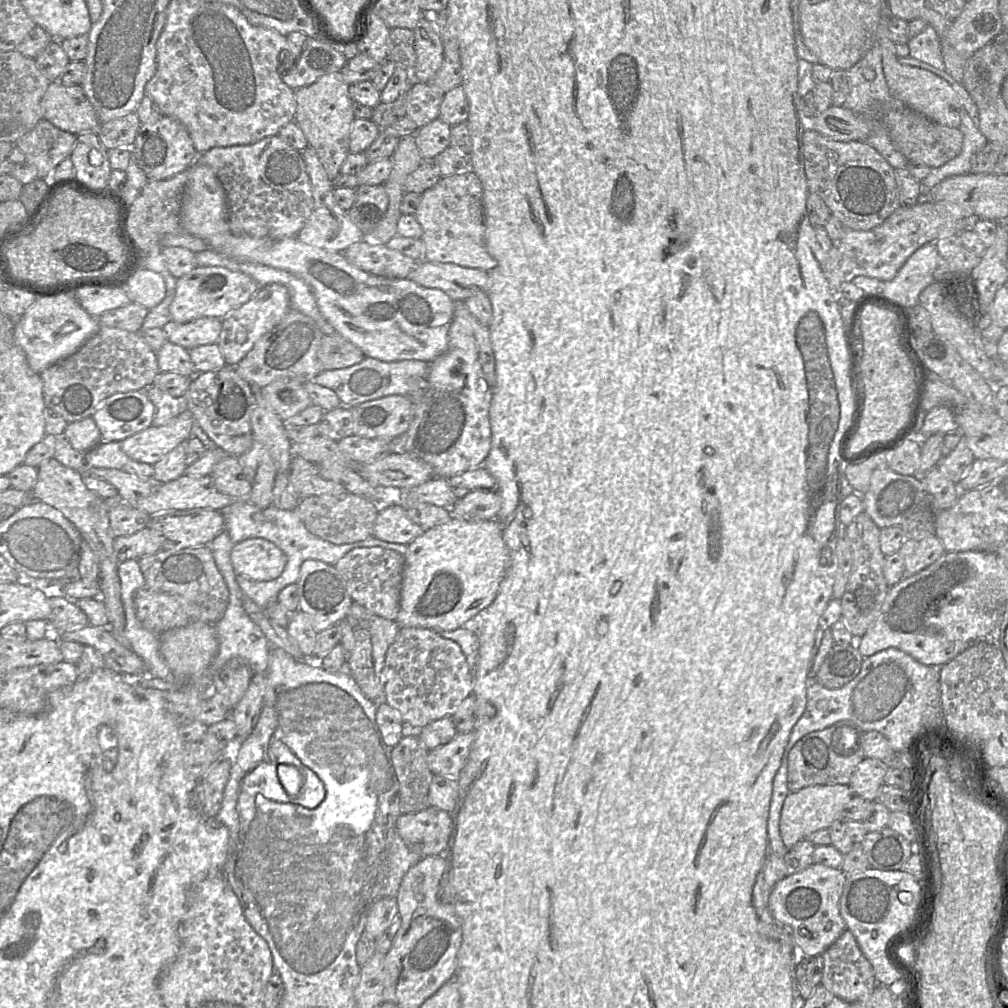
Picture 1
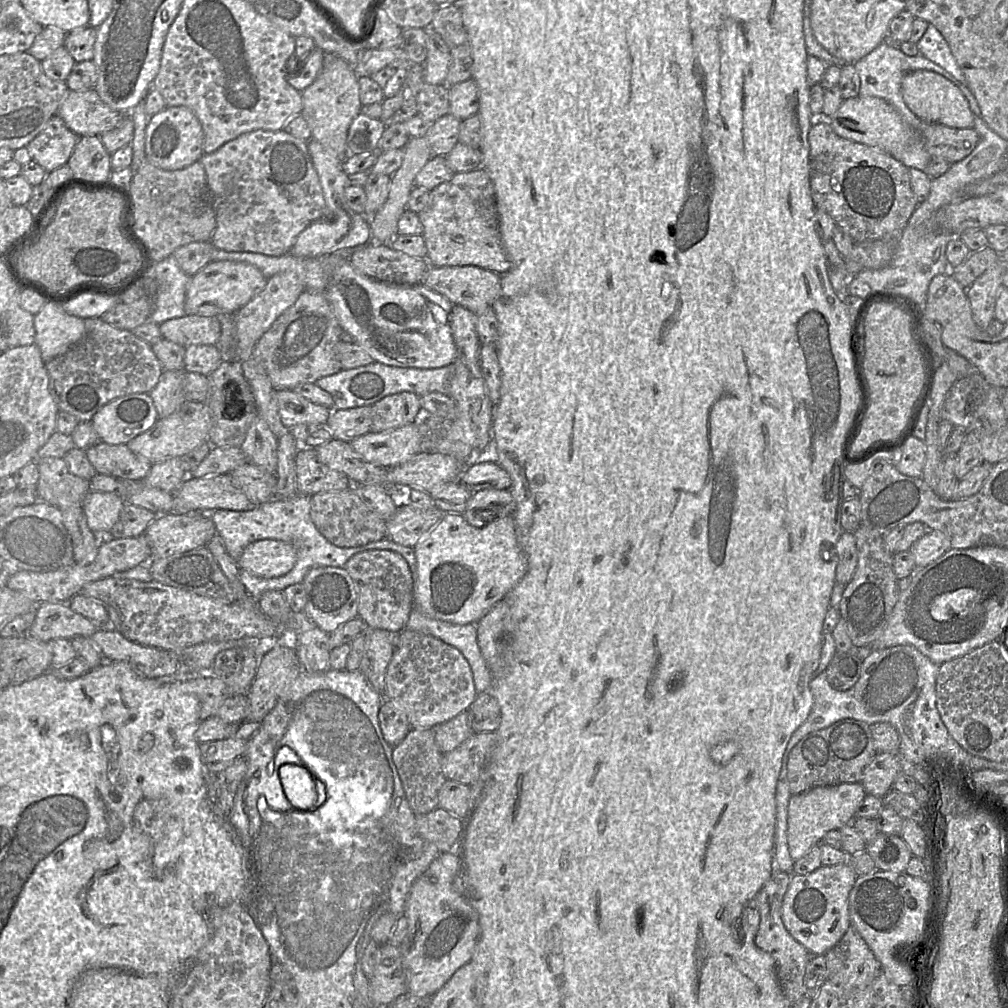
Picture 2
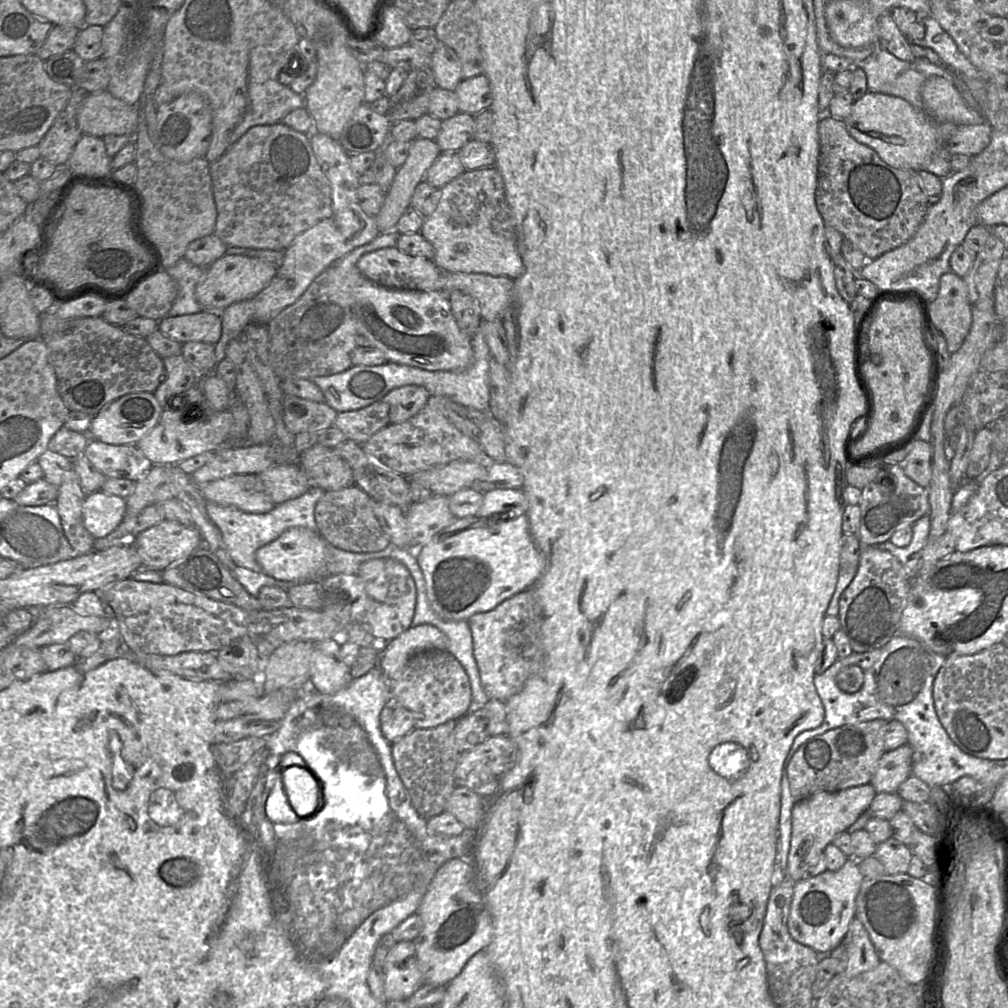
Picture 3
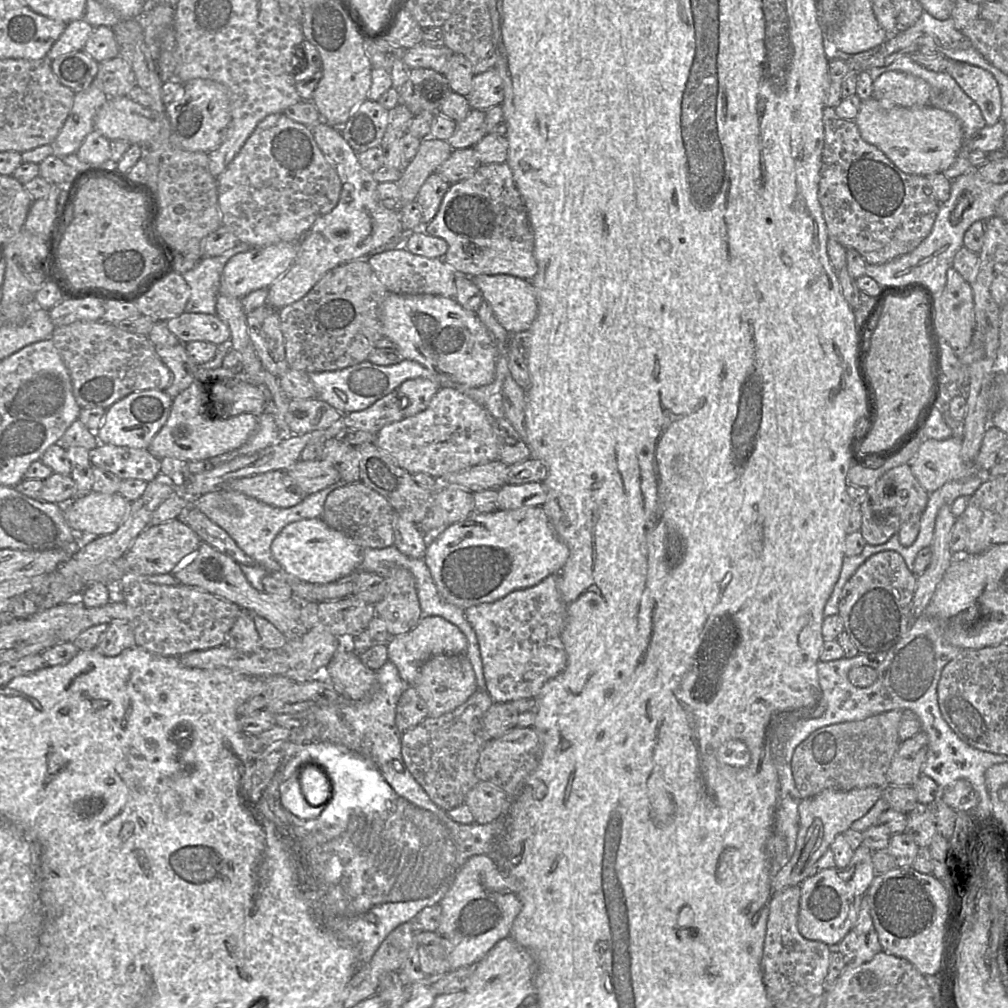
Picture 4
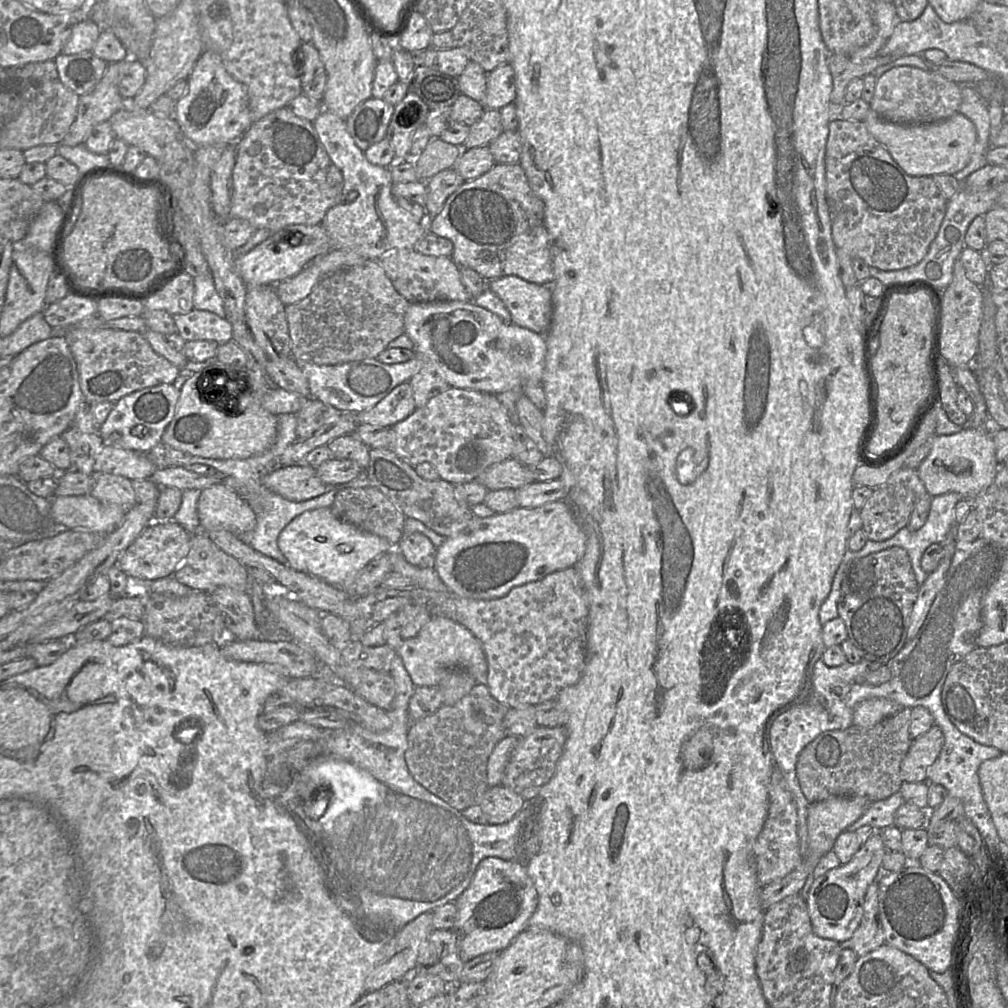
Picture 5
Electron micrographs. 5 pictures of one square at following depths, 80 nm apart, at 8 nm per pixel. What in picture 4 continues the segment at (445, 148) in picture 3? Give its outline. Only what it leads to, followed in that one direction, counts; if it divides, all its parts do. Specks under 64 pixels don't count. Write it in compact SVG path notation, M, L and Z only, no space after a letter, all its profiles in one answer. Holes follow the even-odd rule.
M471 109L463 120L457 122L453 135L447 140L454 150L471 148L486 135L486 111Z

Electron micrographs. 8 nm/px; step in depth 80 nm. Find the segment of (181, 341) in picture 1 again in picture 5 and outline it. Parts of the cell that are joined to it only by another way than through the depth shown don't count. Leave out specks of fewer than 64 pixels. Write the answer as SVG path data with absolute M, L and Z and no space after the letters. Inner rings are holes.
M193 309L187 314L173 315L177 333L186 341L215 341L219 345L233 340L232 324L226 319L221 318L213 312L206 310Z

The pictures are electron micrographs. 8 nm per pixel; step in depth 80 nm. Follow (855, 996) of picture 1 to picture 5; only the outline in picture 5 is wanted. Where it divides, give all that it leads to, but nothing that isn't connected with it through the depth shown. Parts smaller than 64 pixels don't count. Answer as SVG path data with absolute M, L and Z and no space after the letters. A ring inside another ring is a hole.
M873 881L868 887L861 922L852 937L841 943L842 949L851 949L859 957L884 945L885 935L879 920L878 905L879 881Z

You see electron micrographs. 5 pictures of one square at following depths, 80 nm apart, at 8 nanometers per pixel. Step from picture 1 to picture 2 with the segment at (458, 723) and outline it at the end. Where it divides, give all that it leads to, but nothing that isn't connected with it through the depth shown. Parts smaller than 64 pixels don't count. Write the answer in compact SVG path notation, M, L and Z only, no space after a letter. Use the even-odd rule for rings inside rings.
M477 693L475 700L466 710L471 715L473 733L495 732L501 721L497 700L488 693Z

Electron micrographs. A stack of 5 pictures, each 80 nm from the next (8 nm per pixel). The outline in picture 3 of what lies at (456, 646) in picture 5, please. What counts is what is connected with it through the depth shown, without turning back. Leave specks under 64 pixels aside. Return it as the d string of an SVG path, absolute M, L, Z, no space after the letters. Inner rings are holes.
M431 624L411 626L384 644L378 666L389 681L394 680L415 654L434 649L446 650L447 646L446 635L437 627Z

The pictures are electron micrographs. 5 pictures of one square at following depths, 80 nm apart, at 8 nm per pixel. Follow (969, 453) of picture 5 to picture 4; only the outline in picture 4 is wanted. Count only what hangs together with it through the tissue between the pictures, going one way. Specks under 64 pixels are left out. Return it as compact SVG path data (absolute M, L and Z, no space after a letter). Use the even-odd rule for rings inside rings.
M962 438L925 439L910 462L910 468L921 486L930 494L951 481L960 481L968 477L978 476L982 483L990 479L989 471L980 470L975 462L965 462L961 456Z

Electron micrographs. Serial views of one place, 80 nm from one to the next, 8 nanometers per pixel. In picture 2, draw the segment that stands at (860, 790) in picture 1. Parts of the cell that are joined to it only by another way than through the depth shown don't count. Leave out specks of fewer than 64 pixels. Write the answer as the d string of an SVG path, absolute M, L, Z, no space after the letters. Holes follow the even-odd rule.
M879 753L863 773L861 784L867 795L882 798L893 788L896 776L901 772L901 759L898 754Z

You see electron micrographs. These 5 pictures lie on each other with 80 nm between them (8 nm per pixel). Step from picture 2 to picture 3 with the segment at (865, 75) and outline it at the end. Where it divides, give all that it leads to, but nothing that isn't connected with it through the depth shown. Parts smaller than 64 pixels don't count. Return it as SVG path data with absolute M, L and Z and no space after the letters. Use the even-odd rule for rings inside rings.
M878 47L870 56L856 63L857 67L866 74L868 92L902 98L918 110L924 109L922 86L929 77L942 77L953 84L956 89L962 87L962 81L946 67L933 64L925 58L912 62L901 60L883 47Z

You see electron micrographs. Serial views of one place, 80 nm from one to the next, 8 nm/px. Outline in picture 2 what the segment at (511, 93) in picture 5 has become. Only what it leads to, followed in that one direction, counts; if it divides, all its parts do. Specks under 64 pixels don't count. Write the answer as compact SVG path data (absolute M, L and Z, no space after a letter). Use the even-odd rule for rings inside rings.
M472 78L448 88L450 100L449 114L464 120L478 113L479 91L476 82Z

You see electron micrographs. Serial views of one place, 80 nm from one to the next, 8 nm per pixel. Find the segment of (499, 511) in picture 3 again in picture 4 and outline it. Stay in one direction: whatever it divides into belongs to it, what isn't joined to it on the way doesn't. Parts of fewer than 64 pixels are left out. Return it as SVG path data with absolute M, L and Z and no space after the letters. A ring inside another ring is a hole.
M544 483L505 484L498 488L498 509L509 510L542 506L547 492Z

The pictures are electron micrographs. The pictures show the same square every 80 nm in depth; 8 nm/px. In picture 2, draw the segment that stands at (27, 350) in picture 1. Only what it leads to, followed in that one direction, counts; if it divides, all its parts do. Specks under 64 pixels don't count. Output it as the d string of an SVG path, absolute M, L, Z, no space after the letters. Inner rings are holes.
M45 301L34 315L34 343L45 363L66 353L84 336L84 319L65 312L62 305L66 302Z

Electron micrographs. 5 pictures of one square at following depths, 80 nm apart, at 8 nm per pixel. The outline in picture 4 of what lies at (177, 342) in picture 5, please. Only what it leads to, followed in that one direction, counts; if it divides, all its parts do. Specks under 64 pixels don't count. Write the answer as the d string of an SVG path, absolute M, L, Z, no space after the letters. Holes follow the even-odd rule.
M181 342L175 346L155 346L155 349L173 374L172 383L165 391L174 399L193 383L200 366L188 355L185 344Z

